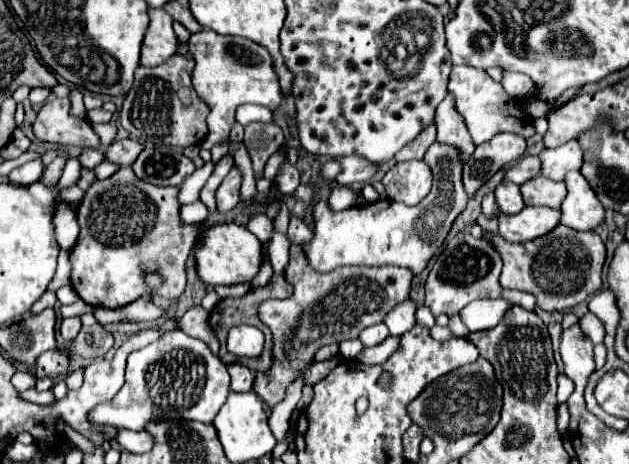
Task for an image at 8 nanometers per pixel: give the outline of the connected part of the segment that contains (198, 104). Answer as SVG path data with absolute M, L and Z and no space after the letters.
M174 54L166 62L146 68L138 66L134 74L134 84L130 92L124 96L122 108L120 108L120 124L124 130L128 130L132 136L136 136L142 142L152 142L156 146L168 144L168 146L194 146L204 140L208 134L206 128L206 116L208 106L198 98L196 90L190 82L194 62L190 58Z

